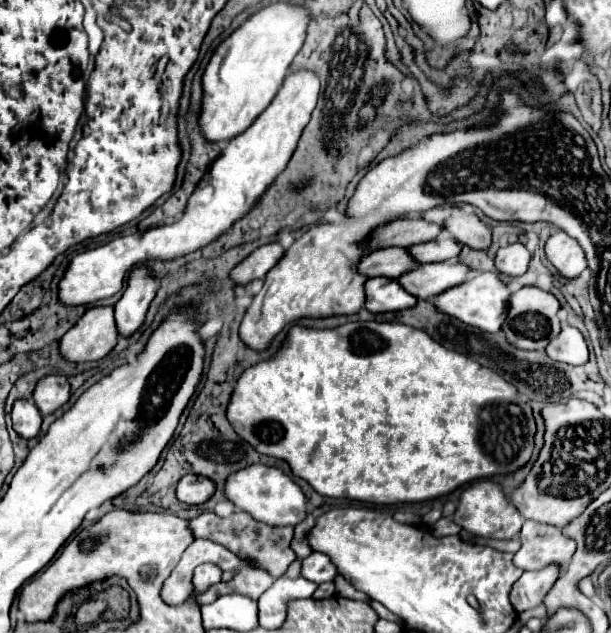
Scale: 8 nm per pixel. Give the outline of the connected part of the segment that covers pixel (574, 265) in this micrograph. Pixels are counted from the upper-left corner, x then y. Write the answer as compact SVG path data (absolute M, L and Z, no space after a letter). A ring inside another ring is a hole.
M556 231L546 241L546 257L548 261L566 277L578 277L586 269L586 257L578 243L572 237L564 235L564 231Z

